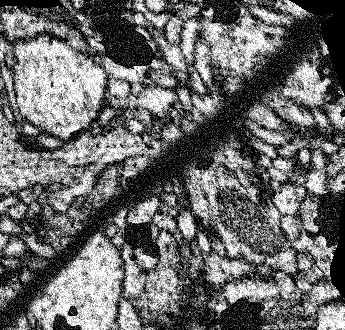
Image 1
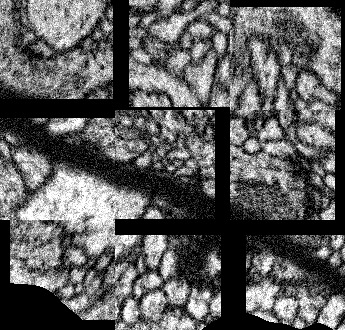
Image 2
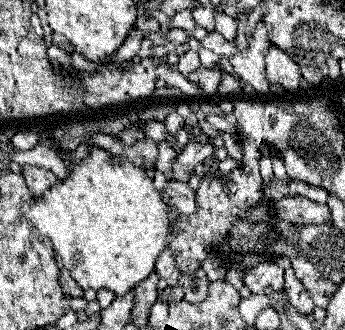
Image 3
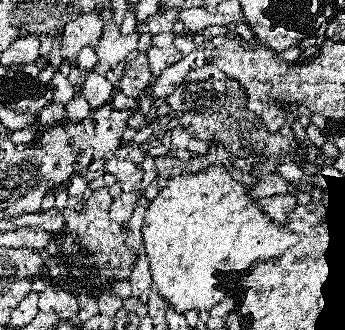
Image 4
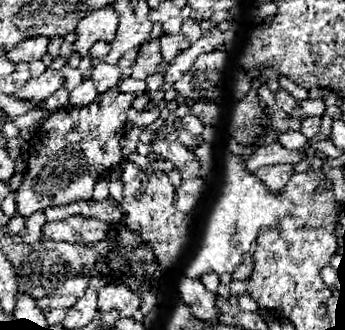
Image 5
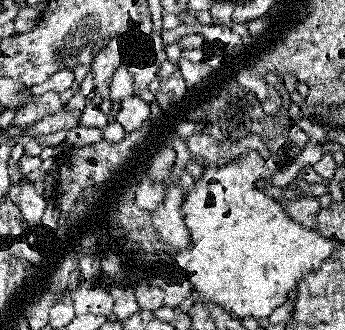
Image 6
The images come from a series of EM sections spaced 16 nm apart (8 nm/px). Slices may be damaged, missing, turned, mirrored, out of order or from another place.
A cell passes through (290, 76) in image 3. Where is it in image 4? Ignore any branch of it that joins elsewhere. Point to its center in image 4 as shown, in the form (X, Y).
(86, 31)

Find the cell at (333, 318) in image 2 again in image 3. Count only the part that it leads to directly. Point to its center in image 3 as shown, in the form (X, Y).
(342, 306)

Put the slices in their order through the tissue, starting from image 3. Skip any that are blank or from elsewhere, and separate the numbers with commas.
3, 5, 4, 1, 6, 2

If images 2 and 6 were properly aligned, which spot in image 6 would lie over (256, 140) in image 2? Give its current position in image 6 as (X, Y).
(108, 125)

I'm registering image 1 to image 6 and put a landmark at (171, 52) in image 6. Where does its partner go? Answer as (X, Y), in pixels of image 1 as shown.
(185, 94)

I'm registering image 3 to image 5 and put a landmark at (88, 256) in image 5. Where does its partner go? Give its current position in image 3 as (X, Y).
(292, 236)

